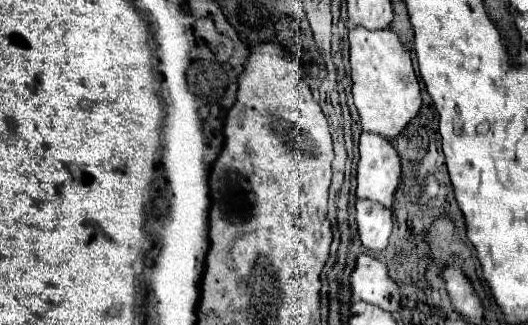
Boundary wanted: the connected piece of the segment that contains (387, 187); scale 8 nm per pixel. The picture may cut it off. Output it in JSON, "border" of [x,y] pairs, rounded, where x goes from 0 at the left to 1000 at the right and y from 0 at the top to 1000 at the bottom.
{"border":[[[688,406],[680,437],[680,511],[676,511],[676,603],[695,615],[714,615],[729,634],[741,634],[748,615],[748,591],[759,554],[759,486],[741,437],[710,406]]]}

